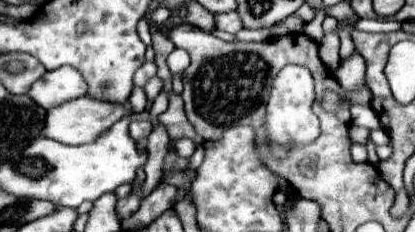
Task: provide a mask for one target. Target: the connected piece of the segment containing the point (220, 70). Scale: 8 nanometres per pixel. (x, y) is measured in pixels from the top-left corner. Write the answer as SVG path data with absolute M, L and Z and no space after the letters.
M183 23L175 29L171 29L167 33L167 37L175 43L175 47L185 49L191 57L191 79L187 79L187 75L183 77L181 97L185 101L185 113L187 113L189 123L207 141L221 139L225 127L229 127L233 123L241 123L241 125L249 125L255 129L257 147L261 147L265 143L265 107L267 107L271 83L273 83L277 71L281 71L281 67L285 67L287 63L297 63L311 71L319 99L327 89L331 89L331 91L343 95L345 99L349 99L351 103L369 107L371 97L373 97L367 87L347 93L337 83L333 73L319 59L319 45L305 33L303 35L289 33L289 35L283 35L283 37L277 37L271 41L263 41L263 43L239 43L239 41L229 43L229 41L217 39L215 35L201 31L189 23Z

